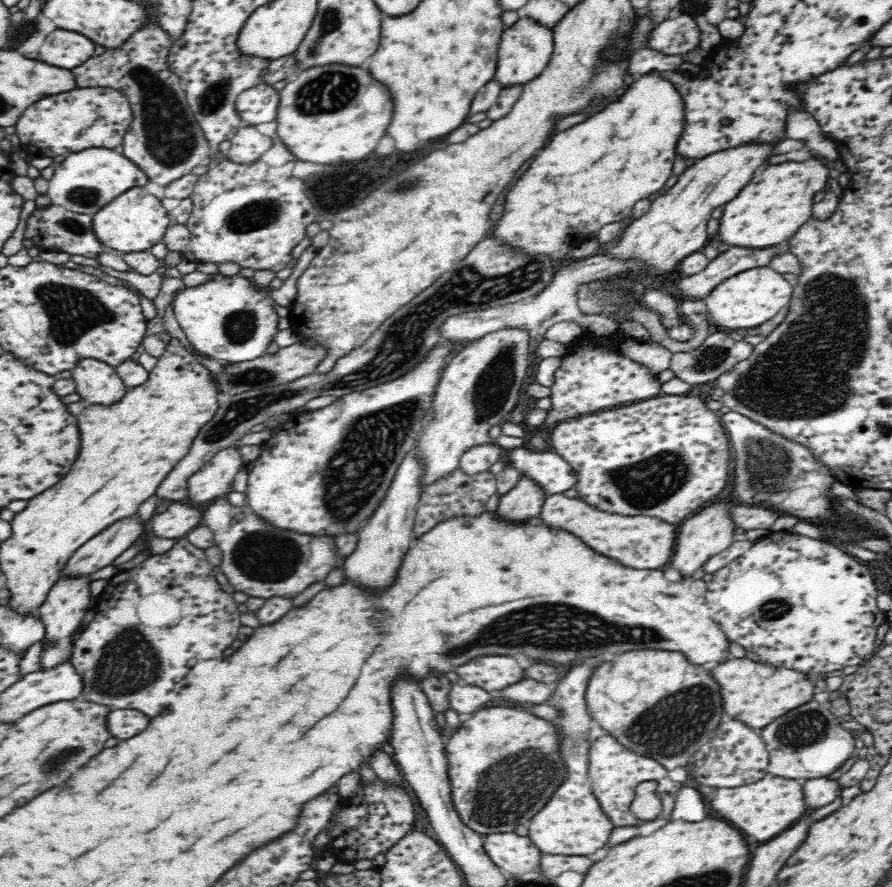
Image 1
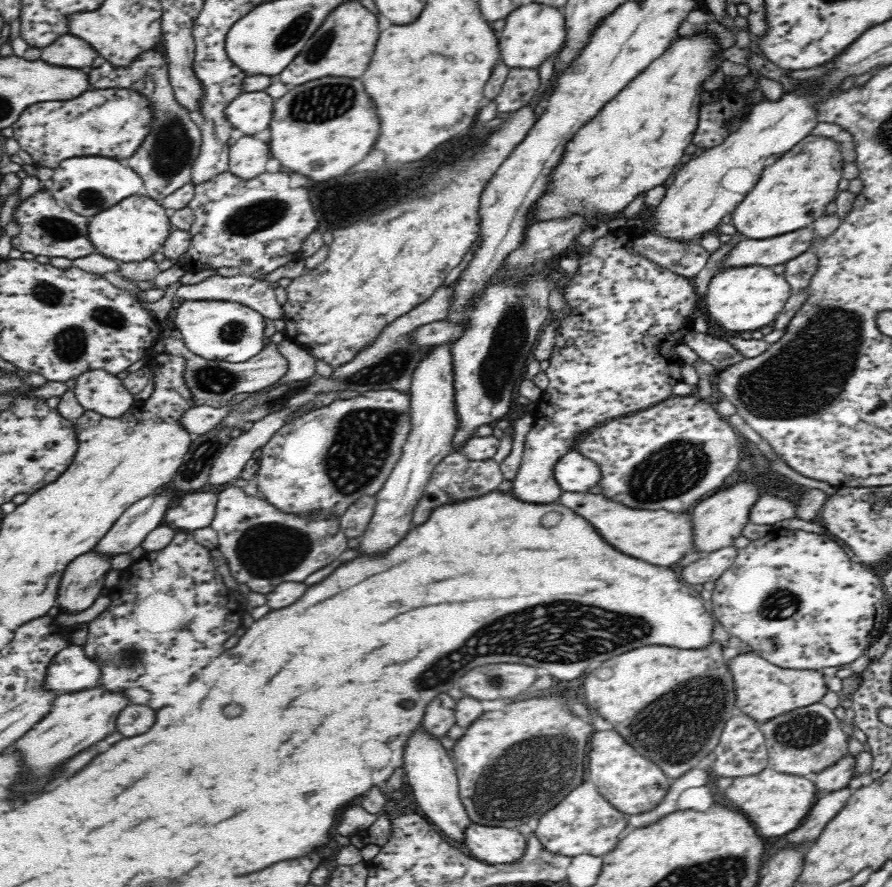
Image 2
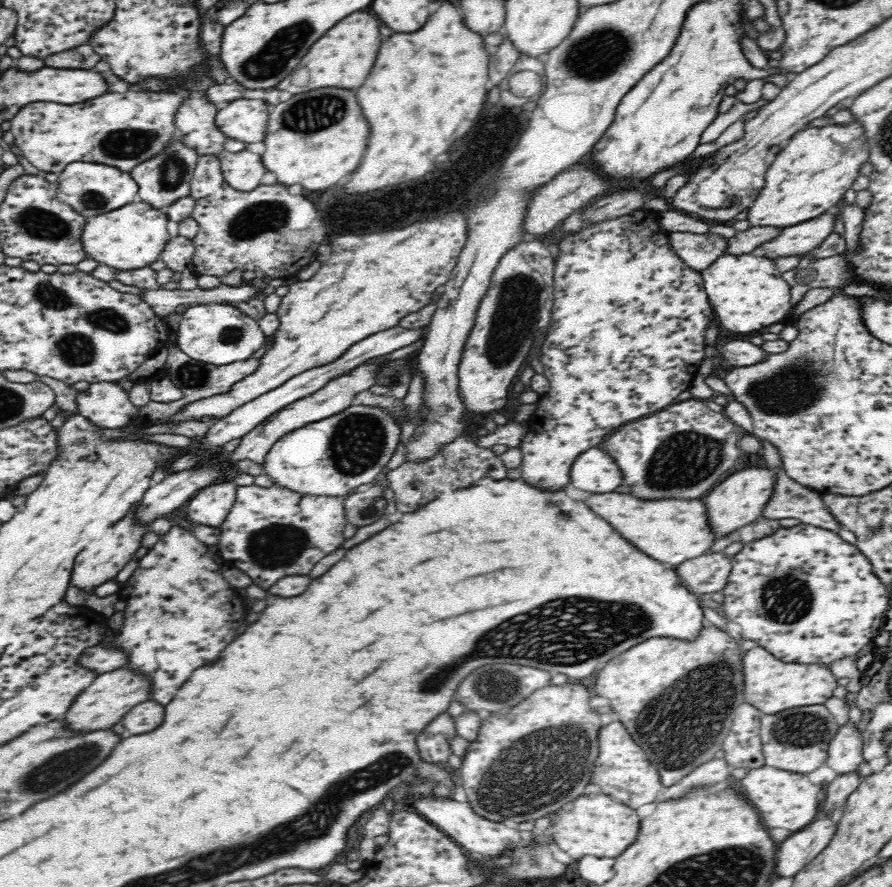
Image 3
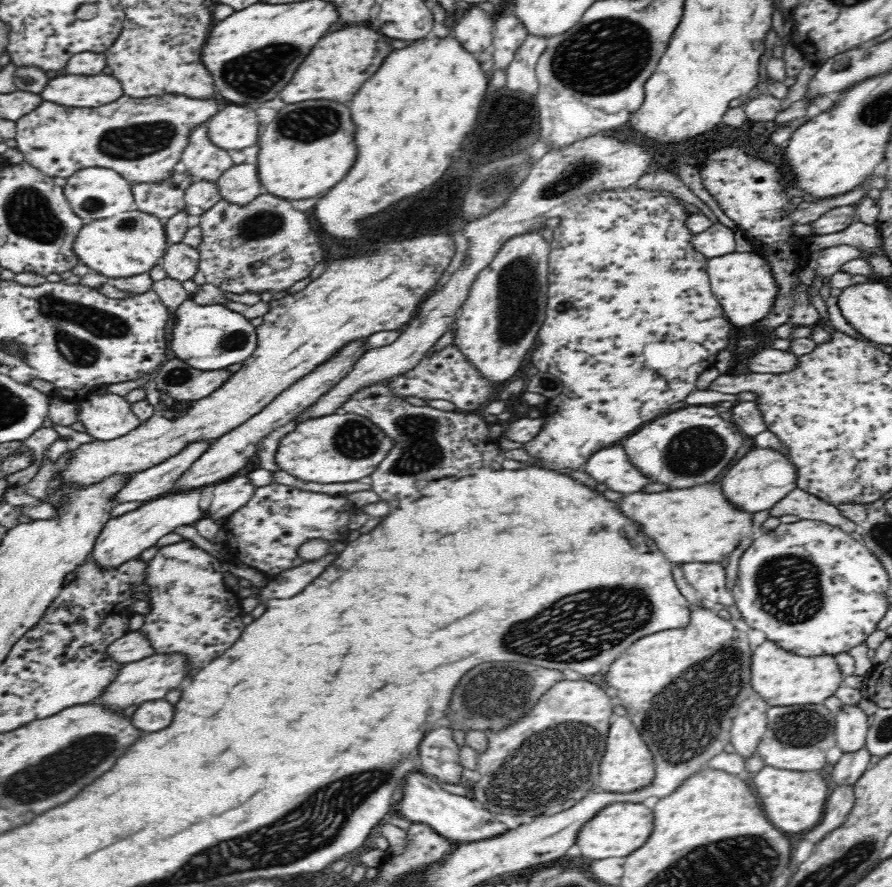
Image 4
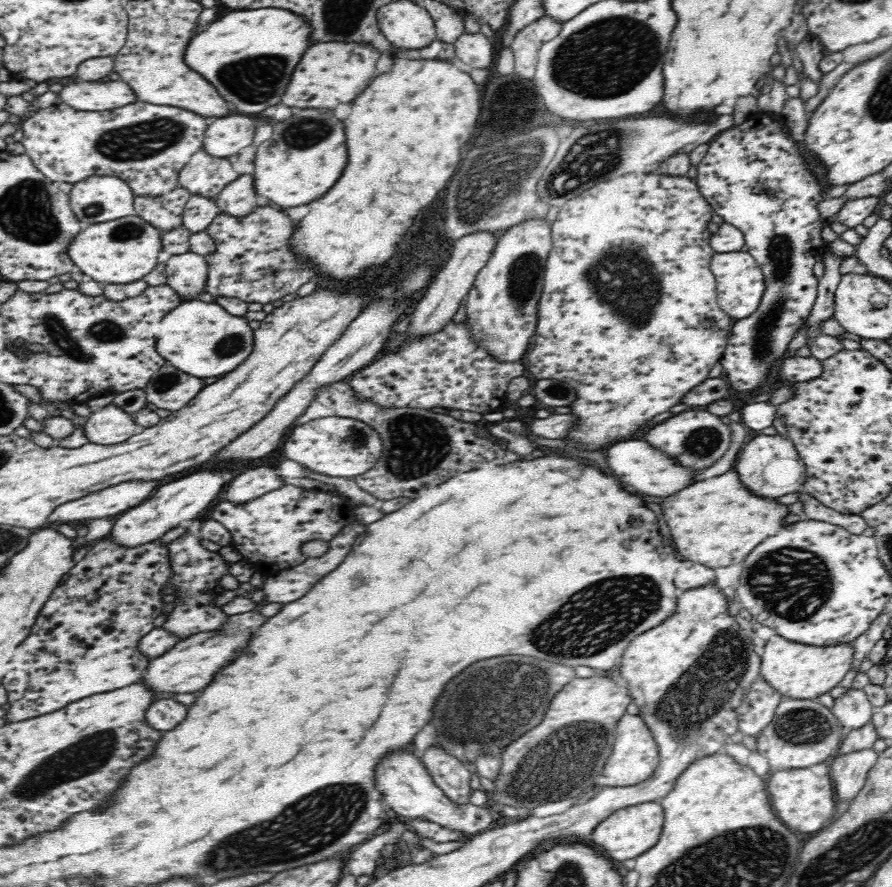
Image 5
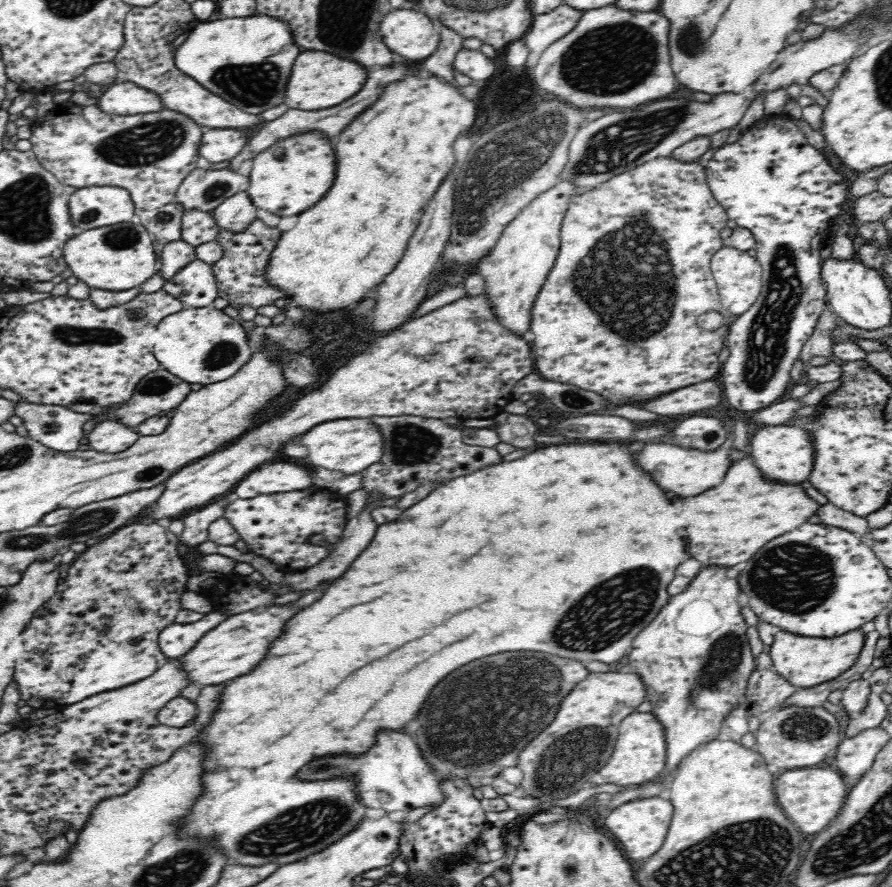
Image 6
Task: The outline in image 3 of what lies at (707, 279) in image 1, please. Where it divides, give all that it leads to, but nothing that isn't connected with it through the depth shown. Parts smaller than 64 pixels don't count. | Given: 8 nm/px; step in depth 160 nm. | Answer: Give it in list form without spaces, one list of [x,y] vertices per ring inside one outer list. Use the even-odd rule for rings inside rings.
[[[837,206],[833,210],[829,210],[820,216],[807,220],[794,226],[786,227],[784,230],[771,241],[761,244],[757,250],[759,254],[770,257],[772,260],[780,258],[780,256],[805,256],[813,248],[820,246],[820,243],[829,235],[834,233],[834,225],[841,218],[840,207]]]

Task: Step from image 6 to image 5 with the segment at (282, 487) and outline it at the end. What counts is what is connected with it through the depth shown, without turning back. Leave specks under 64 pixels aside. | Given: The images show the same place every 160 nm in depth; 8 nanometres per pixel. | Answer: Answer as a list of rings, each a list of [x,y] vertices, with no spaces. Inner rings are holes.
[[[258,466],[234,476],[226,486],[224,498],[236,504],[244,504],[267,492],[278,490],[286,484],[276,469],[271,466]]]

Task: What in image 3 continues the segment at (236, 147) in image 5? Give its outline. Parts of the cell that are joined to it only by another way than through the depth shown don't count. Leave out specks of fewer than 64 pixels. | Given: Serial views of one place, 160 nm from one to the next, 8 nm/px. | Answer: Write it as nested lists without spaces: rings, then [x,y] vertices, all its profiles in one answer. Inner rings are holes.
[[[236,99],[215,116],[216,127],[226,138],[245,144],[262,142],[266,134],[269,113],[263,100]]]

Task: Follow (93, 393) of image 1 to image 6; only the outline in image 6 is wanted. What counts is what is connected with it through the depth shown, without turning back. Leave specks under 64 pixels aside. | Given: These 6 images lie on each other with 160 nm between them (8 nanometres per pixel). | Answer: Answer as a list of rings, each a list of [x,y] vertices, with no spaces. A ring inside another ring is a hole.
[[[114,419],[100,422],[90,434],[87,435],[91,450],[100,454],[120,454],[126,452],[139,437],[134,429],[127,428]]]

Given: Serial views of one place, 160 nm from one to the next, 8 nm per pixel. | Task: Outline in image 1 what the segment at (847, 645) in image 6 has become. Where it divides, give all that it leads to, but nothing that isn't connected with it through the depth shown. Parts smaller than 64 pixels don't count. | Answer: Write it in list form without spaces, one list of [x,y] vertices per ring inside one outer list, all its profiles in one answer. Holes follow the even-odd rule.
[[[735,658],[720,664],[712,670],[716,682],[722,688],[724,698],[724,710],[732,718],[740,718],[740,722],[756,729],[762,729],[766,724],[774,722],[778,716],[790,712],[797,706],[814,699],[818,691],[814,681],[810,681],[810,675],[786,668],[774,668],[764,662],[754,662],[748,658]]]

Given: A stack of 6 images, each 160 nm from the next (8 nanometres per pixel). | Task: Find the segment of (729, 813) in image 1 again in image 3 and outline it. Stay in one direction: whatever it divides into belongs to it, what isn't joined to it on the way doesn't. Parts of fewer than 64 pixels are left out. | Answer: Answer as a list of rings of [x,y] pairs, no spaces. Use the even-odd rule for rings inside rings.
[[[765,764],[760,768],[750,769],[743,779],[738,780],[737,787],[742,788],[748,802],[752,802],[762,812],[762,822],[768,828],[784,828],[796,832],[808,826],[818,814],[818,794],[822,786],[810,782],[807,774],[778,770]]]

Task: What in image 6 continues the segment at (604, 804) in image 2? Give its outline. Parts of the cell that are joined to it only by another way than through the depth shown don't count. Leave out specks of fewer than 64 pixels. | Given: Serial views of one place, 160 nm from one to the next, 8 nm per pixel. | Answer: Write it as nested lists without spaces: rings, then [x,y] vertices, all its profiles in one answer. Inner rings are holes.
[[[658,796],[636,798],[636,800],[624,802],[624,804],[612,809],[610,814],[605,816],[603,826],[608,830],[610,836],[616,838],[616,842],[620,844],[626,858],[642,860],[642,858],[650,858],[656,850],[660,850],[660,846],[666,838],[672,814],[673,804],[669,800]]]

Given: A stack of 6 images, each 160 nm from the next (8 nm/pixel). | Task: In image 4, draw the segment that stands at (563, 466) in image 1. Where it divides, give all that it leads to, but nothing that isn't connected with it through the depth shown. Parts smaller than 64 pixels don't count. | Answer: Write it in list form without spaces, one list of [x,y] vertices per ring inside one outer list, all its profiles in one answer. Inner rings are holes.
[[[618,443],[596,452],[588,460],[586,470],[598,482],[606,482],[614,492],[634,494],[634,492],[642,492],[646,486],[654,484],[654,480],[640,474],[640,469],[634,468],[632,464],[626,449],[621,443]]]

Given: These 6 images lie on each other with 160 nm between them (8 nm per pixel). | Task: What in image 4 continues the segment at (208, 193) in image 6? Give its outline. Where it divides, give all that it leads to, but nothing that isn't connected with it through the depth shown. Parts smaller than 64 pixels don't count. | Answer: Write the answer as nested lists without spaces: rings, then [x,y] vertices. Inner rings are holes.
[[[207,123],[197,126],[190,133],[188,146],[184,149],[180,167],[190,175],[192,182],[216,183],[225,170],[233,164],[227,150],[212,144],[208,137]]]

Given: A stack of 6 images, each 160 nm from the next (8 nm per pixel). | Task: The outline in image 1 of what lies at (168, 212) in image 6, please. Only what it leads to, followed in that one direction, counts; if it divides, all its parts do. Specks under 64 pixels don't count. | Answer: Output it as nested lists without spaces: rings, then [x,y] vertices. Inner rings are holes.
[[[155,17],[150,18],[150,22],[140,30],[137,30],[120,48],[120,50],[106,50],[100,56],[94,56],[82,66],[72,69],[76,76],[78,88],[114,88],[128,97],[133,110],[133,121],[129,126],[129,131],[124,136],[122,144],[122,154],[128,160],[136,163],[150,182],[160,186],[168,186],[171,182],[186,176],[193,171],[194,167],[200,165],[202,158],[208,156],[208,141],[195,119],[192,109],[187,101],[187,94],[183,87],[181,78],[174,74],[167,65],[168,56],[171,52],[171,40],[168,33],[160,28],[160,24]]]

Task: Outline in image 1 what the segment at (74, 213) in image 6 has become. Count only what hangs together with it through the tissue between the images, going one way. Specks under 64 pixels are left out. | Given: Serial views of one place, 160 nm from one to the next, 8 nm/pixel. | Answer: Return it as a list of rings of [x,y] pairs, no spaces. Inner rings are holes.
[[[89,148],[70,153],[62,162],[54,165],[48,173],[47,196],[54,204],[63,206],[78,214],[96,214],[112,202],[132,190],[135,186],[146,186],[149,180],[146,173],[128,160],[121,152],[107,148]]]

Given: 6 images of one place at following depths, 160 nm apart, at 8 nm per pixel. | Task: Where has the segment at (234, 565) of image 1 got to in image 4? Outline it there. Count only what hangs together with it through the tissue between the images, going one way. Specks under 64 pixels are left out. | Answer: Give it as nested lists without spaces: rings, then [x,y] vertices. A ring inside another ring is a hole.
[[[274,483],[256,489],[252,498],[224,520],[226,532],[223,547],[236,562],[269,574],[272,578],[305,560],[298,555],[298,546],[306,540],[321,538],[334,542],[349,532],[348,522],[356,510],[346,496],[301,490]]]

